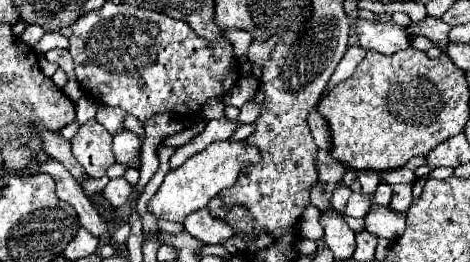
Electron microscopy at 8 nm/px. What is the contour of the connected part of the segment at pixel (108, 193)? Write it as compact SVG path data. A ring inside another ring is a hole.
M114 178L108 182L108 186L102 190L102 194L114 208L120 208L122 204L126 204L128 196L132 194L132 186L126 178Z

